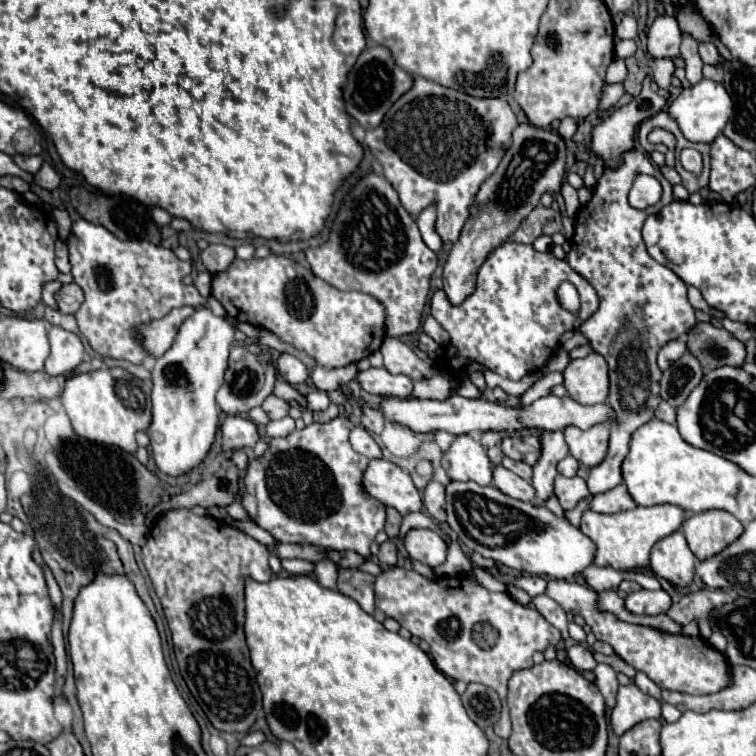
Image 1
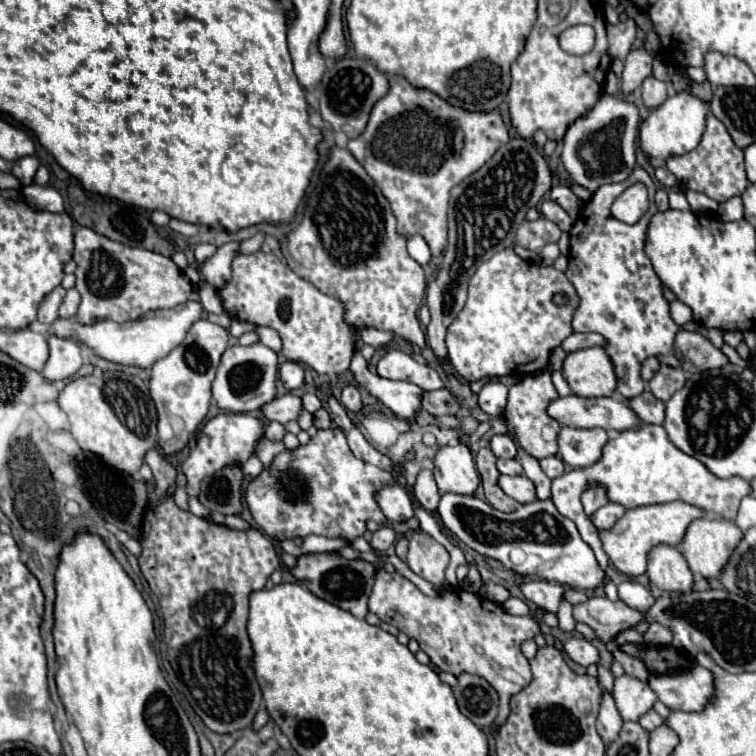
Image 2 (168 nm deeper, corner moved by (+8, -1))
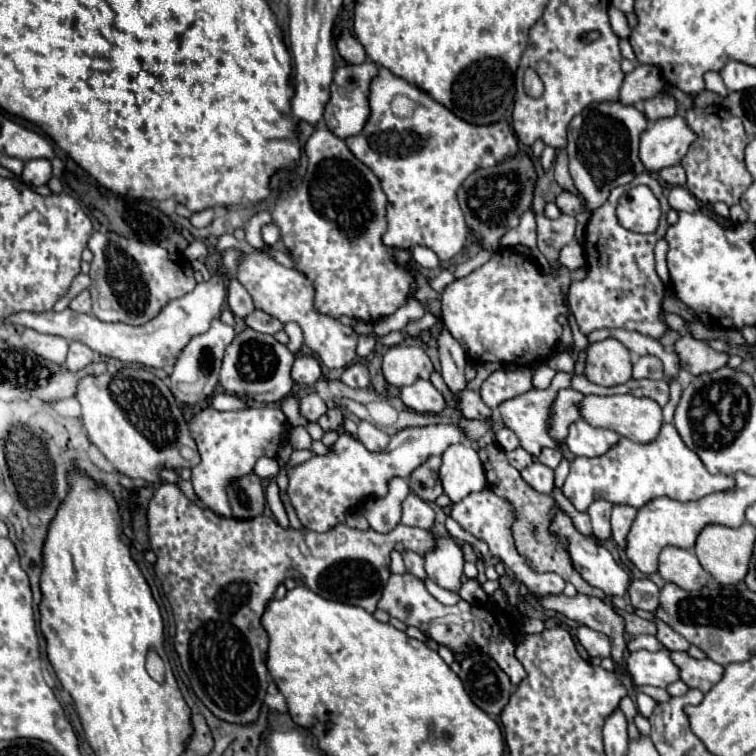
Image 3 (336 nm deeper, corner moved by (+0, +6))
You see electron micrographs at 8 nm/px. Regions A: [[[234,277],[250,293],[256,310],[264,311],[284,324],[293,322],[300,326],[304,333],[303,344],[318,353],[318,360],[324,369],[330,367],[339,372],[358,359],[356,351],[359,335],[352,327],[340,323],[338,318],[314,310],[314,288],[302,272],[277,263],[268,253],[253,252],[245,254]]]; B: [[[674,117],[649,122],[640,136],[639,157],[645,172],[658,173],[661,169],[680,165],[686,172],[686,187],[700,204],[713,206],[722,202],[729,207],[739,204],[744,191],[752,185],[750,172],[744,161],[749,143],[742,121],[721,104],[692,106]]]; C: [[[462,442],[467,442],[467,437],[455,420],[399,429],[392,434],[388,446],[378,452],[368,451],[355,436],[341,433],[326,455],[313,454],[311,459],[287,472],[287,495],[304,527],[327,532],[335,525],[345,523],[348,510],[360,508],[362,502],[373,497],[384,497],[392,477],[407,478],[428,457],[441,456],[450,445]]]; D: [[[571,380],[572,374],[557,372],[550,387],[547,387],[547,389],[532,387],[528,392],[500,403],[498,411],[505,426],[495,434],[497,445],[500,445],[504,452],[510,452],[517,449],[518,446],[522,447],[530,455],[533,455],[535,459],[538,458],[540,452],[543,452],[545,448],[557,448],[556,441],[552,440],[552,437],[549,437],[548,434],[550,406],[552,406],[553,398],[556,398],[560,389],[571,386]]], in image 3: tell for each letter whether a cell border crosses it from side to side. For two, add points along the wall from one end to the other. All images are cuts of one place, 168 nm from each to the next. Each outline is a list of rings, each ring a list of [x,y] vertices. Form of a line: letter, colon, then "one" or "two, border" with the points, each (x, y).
A: one
B: two, border (682, 113), (681, 115), (695, 135), (695, 138), (687, 148), (680, 163)
C: one
D: two, border (504, 426), (515, 435), (519, 446)

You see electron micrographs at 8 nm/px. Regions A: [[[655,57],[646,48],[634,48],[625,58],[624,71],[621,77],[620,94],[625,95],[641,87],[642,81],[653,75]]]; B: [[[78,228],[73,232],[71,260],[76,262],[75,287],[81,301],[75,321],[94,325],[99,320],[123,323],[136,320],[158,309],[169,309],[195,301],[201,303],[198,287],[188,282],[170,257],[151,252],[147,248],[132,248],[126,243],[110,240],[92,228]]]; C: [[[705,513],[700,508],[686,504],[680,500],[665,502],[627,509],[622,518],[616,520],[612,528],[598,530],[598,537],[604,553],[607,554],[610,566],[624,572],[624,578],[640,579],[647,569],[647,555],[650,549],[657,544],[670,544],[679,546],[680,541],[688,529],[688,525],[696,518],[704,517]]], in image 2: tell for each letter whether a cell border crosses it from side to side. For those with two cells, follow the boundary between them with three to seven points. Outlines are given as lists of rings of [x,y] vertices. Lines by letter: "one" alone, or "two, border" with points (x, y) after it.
A: one
B: one
C: one

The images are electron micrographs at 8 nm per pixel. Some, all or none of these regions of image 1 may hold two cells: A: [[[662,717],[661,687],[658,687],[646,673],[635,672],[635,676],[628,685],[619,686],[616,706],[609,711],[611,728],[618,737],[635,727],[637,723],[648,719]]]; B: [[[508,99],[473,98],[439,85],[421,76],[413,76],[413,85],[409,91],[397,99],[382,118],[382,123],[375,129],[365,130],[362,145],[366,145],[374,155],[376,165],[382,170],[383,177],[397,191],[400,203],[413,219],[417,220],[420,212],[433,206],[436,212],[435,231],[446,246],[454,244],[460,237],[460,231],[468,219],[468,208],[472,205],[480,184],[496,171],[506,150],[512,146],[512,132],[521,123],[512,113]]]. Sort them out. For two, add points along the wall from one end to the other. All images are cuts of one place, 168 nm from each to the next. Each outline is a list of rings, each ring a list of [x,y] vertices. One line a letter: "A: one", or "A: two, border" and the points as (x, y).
A: two, border (632, 682), (642, 691), (660, 700)
B: one

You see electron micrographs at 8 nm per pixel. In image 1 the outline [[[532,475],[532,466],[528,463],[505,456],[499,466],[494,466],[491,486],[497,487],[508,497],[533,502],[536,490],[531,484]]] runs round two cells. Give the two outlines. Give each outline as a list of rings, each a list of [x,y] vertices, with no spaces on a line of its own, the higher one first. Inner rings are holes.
[[[505,456],[501,464],[509,471],[513,471],[516,475],[522,477],[522,479],[531,482],[533,475],[532,466],[528,465],[525,461],[516,461]]]
[[[502,464],[494,466],[491,486],[497,487],[508,497],[513,497],[520,501],[533,502],[536,498],[536,490],[531,482],[522,479],[513,471],[509,471]]]

